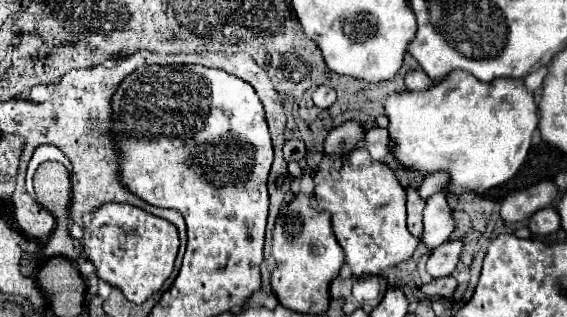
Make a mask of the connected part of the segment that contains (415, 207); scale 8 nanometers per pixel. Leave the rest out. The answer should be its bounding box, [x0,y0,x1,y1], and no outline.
[406,186,426,236]

